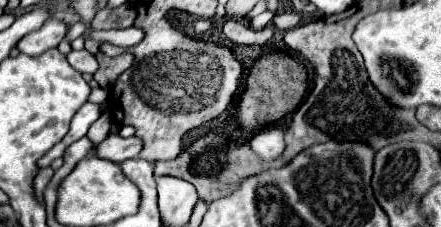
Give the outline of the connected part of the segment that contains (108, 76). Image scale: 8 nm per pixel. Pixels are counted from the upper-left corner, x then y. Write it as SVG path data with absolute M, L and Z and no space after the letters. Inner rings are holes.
M98 51L96 58L98 64L100 64L100 68L98 68L98 72L94 74L94 80L96 80L102 88L110 88L110 86L116 82L116 78L132 66L134 61L134 56L130 53L111 58L104 56L101 51Z

